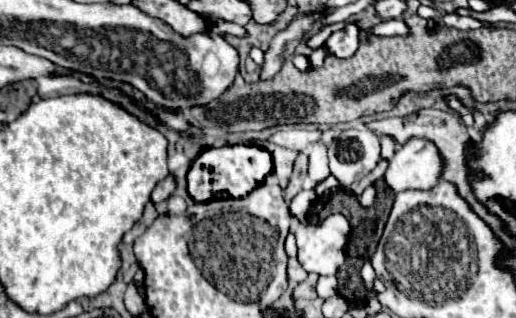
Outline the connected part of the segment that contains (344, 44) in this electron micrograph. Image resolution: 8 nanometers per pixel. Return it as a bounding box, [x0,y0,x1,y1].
[325,22,359,58]

